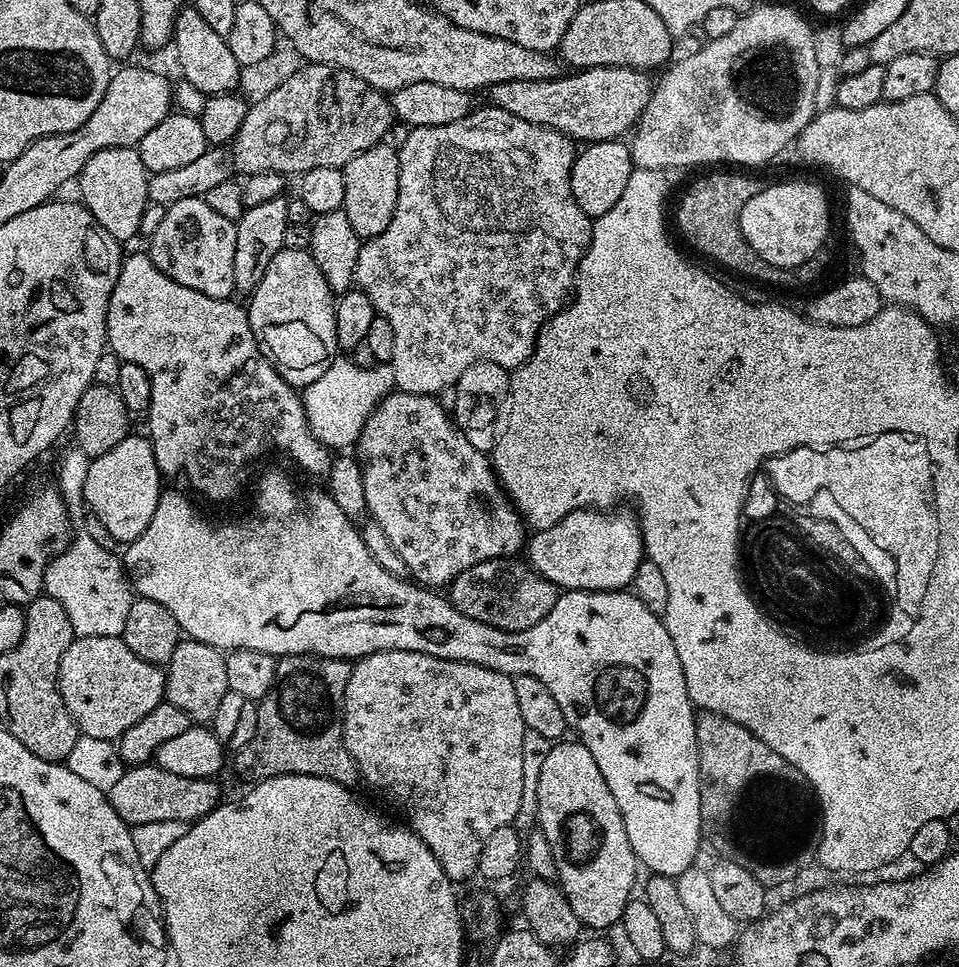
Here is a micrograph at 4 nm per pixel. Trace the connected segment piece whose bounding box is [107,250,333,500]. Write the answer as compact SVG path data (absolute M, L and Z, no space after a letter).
M147 251L132 252L123 257L120 262L120 273L118 282L110 294L108 303L108 342L107 347L117 356L117 361L134 366L142 366L150 378L150 406L146 413L148 419L147 435L152 441L154 458L160 467L161 477L177 476L180 480L185 480L196 492L201 492L208 500L232 500L240 492L240 487L244 484L244 479L248 476L248 467L255 462L259 456L264 456L267 452L285 452L294 463L300 468L305 468L312 476L323 477L332 464L333 457L329 449L317 440L316 435L310 430L308 419L304 413L304 402L301 393L287 384L280 377L278 370L262 354L258 342L252 333L252 327L248 321L248 310L243 303L235 304L235 299L210 298L206 294L198 294L198 290L190 290L190 286L182 286L182 282L174 282L158 266L154 266L152 257Z

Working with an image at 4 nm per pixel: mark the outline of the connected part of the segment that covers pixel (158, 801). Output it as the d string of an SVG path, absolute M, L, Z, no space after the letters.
M155 762L125 767L114 788L106 794L114 810L124 819L125 824L135 826L146 822L170 822L186 820L195 822L207 812L213 812L221 803L220 788L212 778L180 778L170 774Z

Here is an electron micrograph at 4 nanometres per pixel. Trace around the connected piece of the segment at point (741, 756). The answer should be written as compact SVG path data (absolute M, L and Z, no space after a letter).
M701 711L697 715L696 744L700 748L700 826L707 843L709 840L713 850L720 852L716 854L723 859L738 862L738 866L746 866L746 870L750 870L750 874L754 874L754 878L758 878L758 882L762 882L765 886L788 884L799 872L806 871L811 864L814 864L816 851L820 848L822 825L820 823L820 805L815 792L808 785L808 779L793 764L786 762L786 758L782 758L782 754L774 754L774 750L770 750L770 746L766 746L766 742L762 742L762 738L758 738L750 730L746 730L746 726L713 712Z

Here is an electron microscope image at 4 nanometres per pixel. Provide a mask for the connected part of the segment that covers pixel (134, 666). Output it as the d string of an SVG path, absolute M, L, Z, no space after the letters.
M81 636L73 639L66 654L62 654L59 678L62 702L66 702L66 710L81 733L116 742L134 722L142 722L165 699L165 673L161 665L138 658L121 637Z

